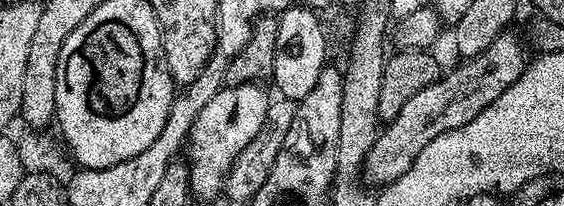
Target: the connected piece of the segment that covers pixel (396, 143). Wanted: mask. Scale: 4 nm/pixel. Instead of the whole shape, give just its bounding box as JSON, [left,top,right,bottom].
[363,31,529,187]

